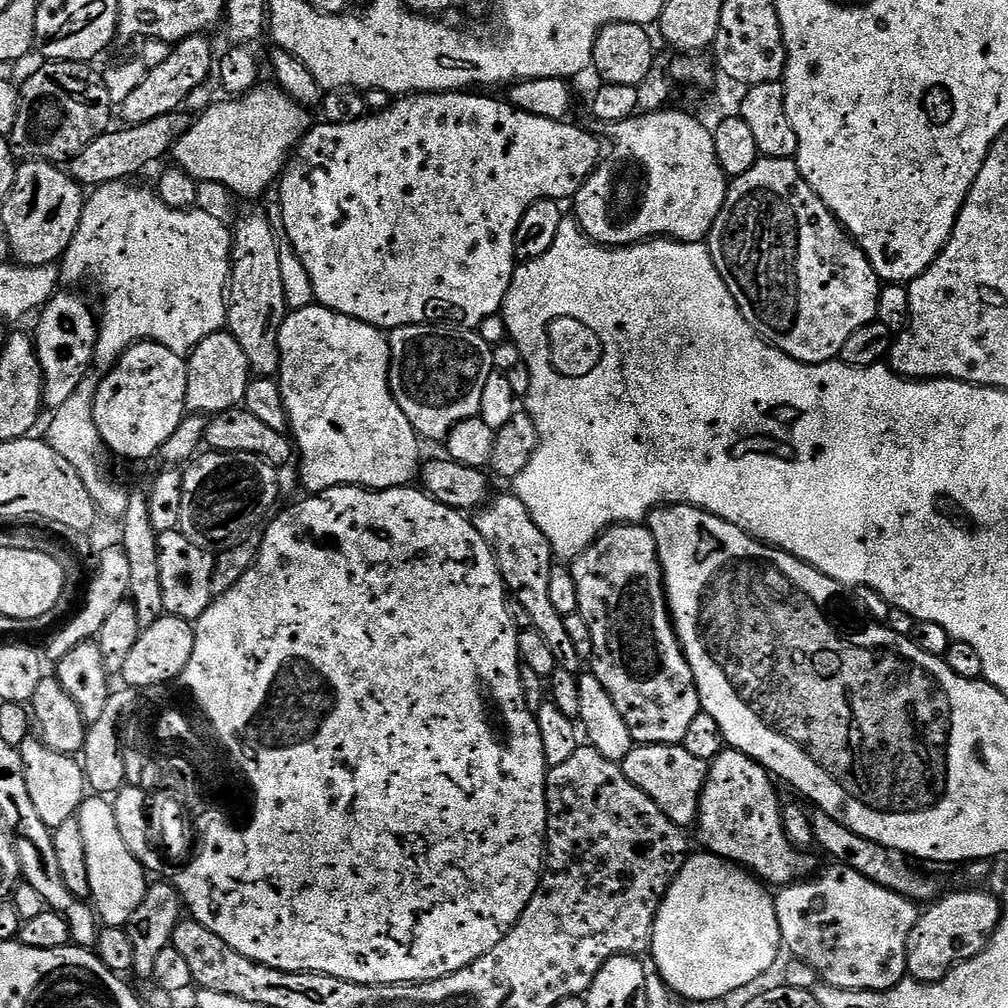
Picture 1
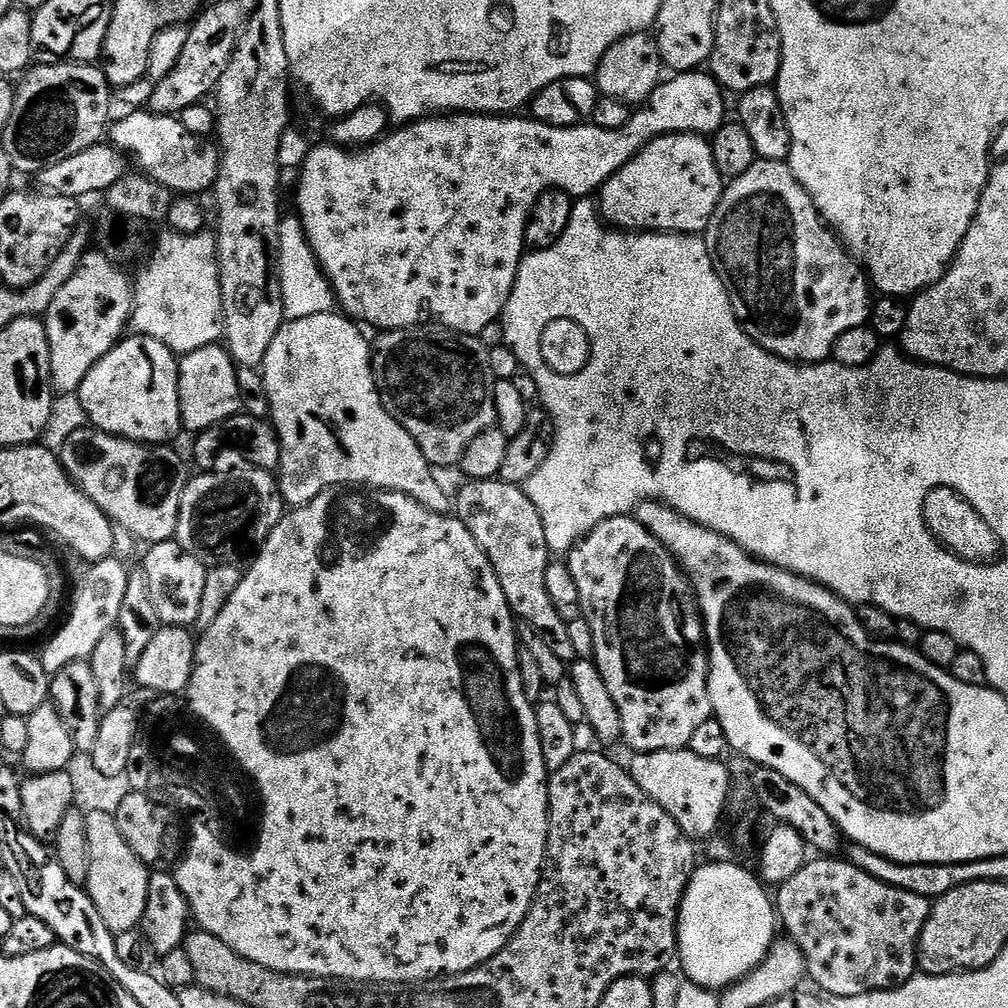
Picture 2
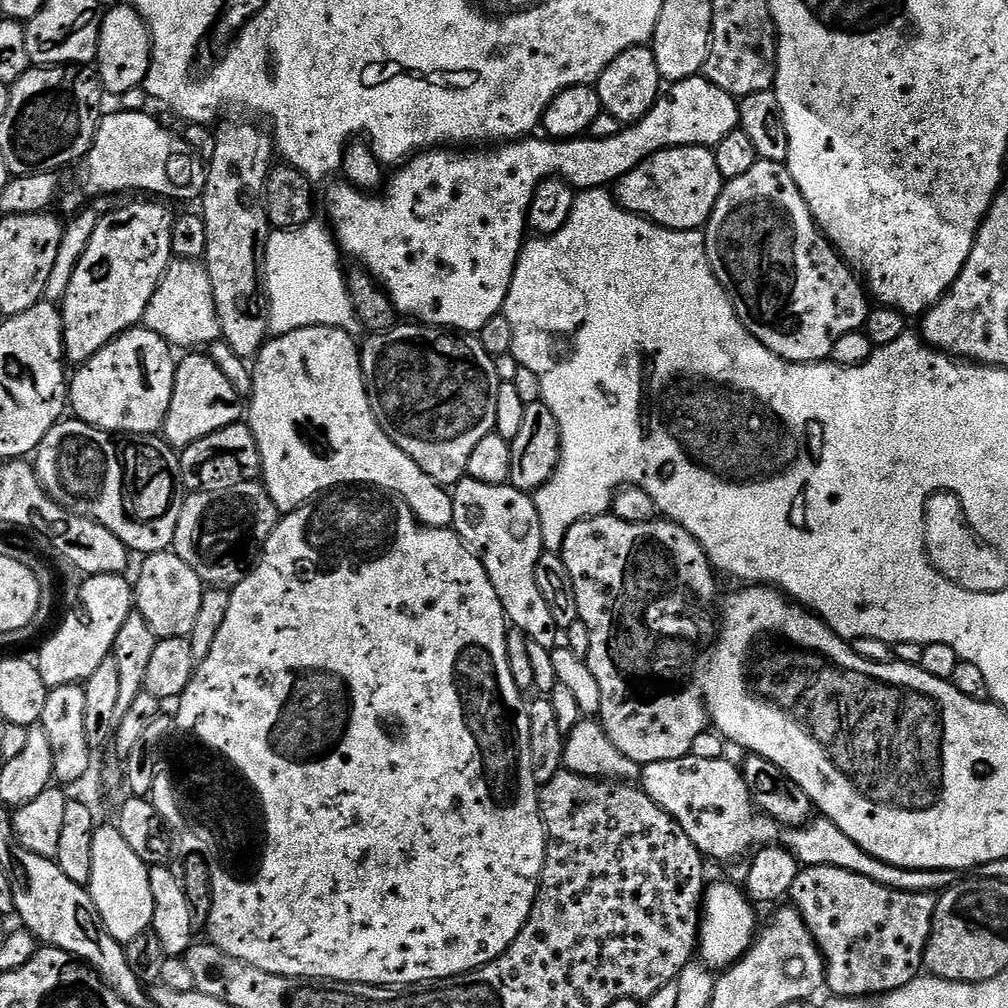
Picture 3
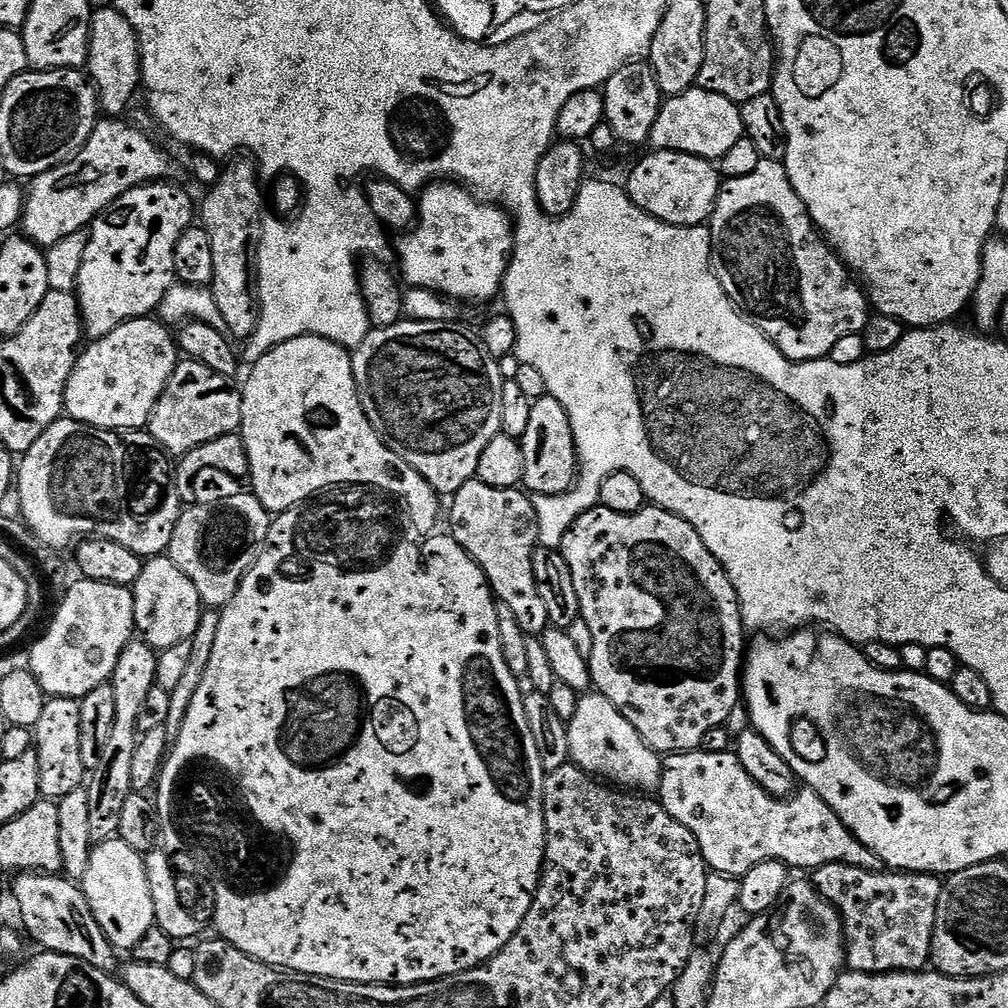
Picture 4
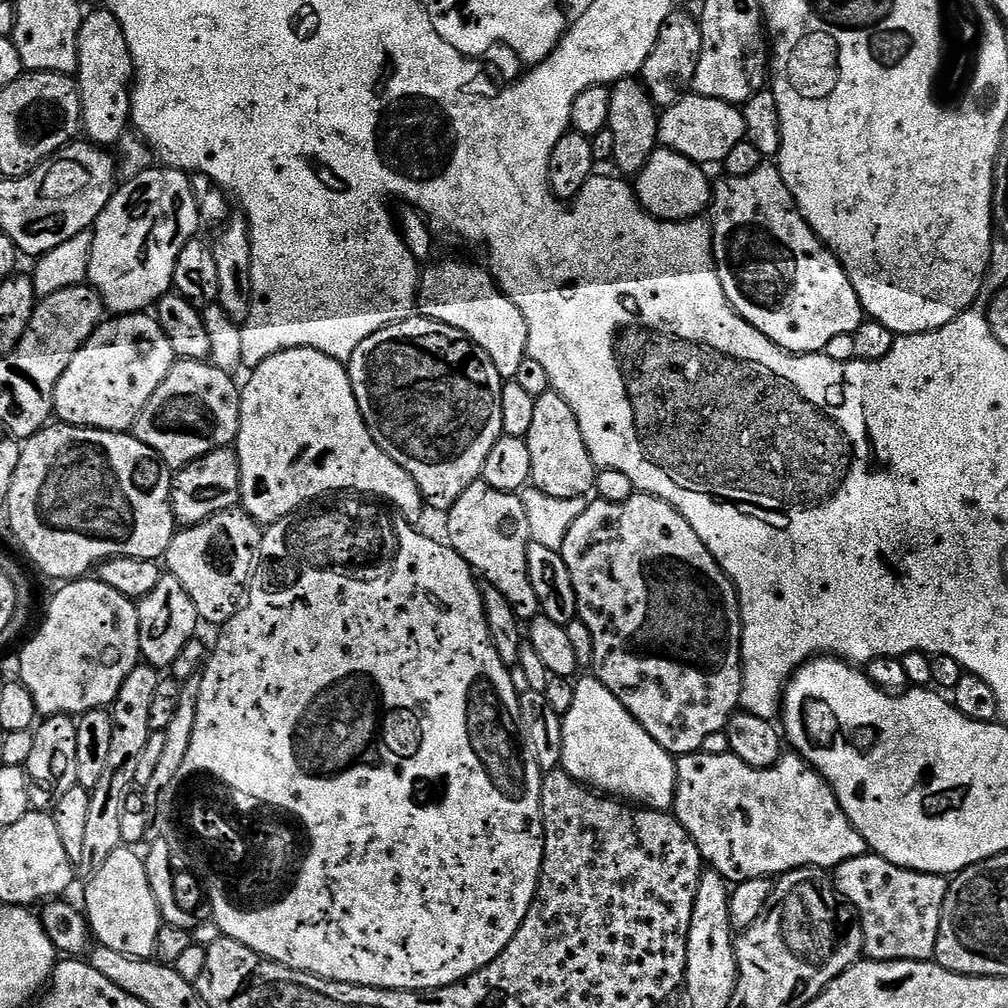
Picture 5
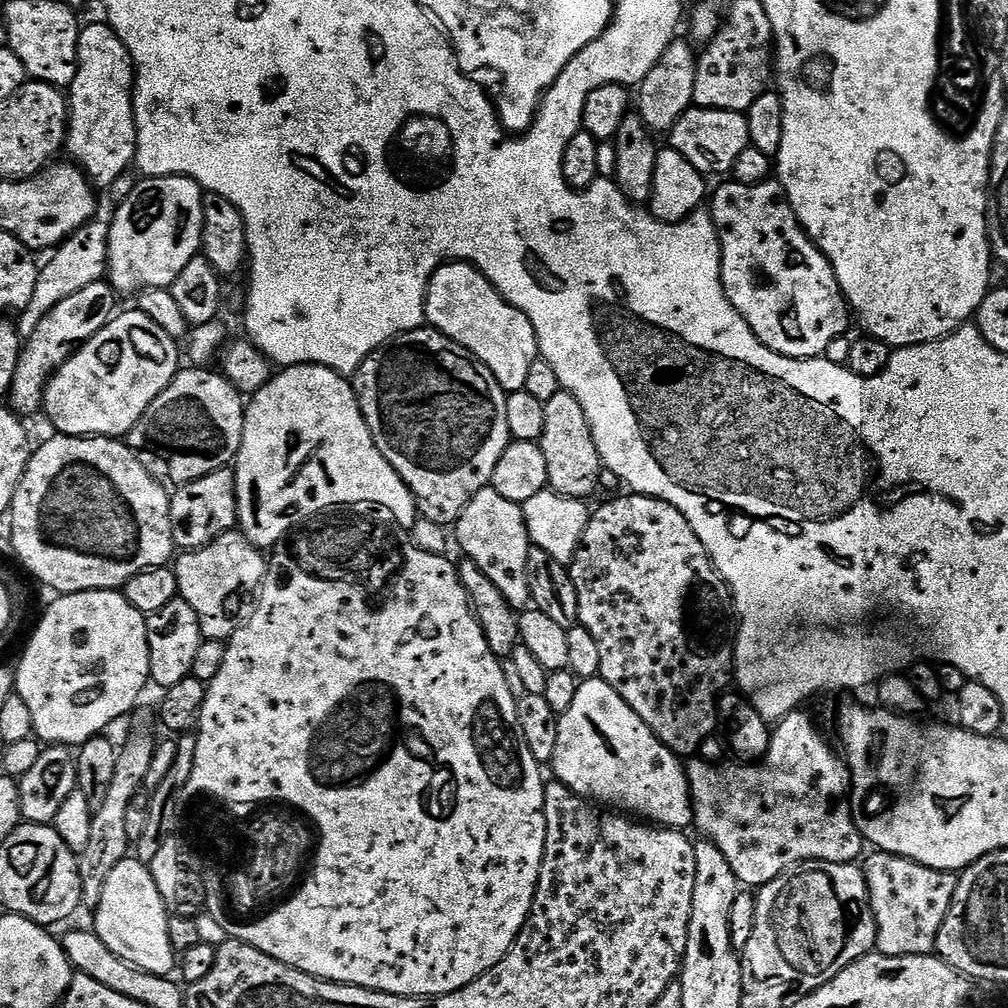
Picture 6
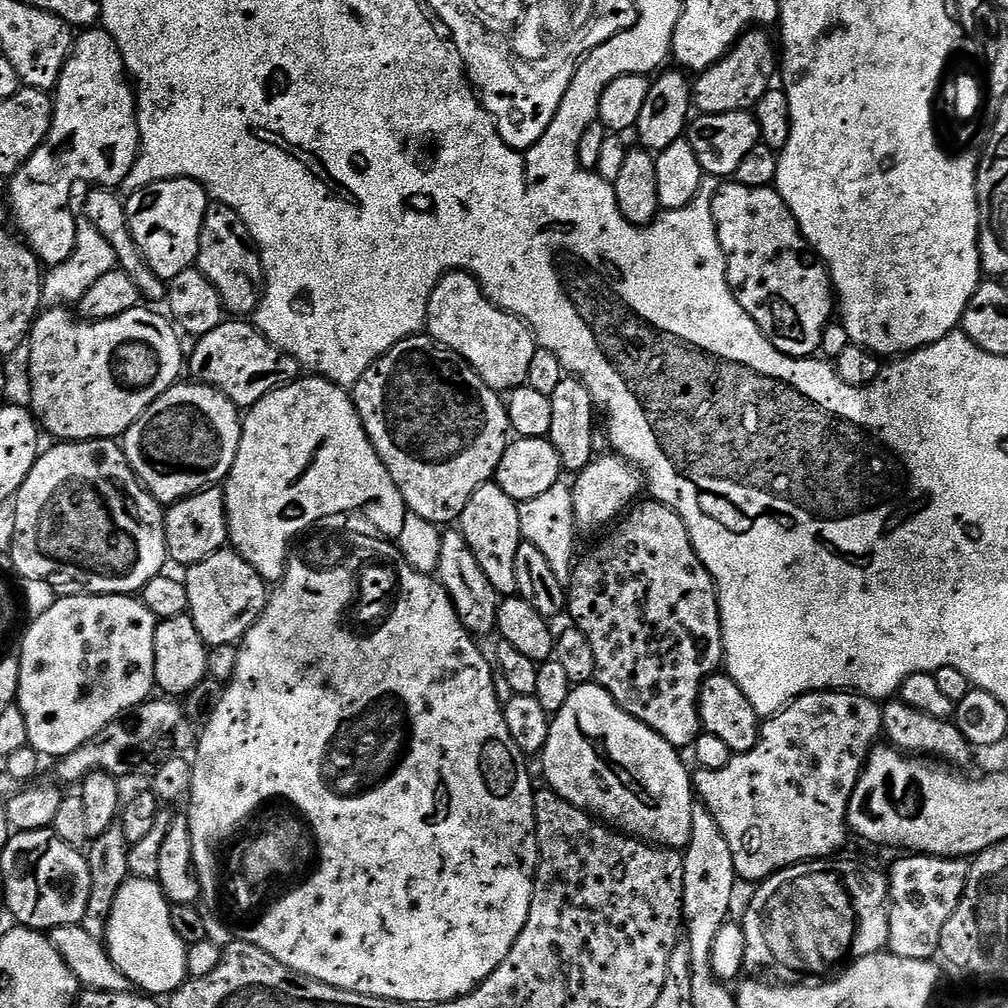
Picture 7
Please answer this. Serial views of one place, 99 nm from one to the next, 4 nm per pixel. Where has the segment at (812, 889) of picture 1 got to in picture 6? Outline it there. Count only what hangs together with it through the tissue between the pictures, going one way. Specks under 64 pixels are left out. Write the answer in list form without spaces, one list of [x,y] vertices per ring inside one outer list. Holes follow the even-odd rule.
[[[879,850],[871,853],[868,864],[863,865],[864,877],[868,883],[868,893],[872,903],[872,912],[876,916],[875,951],[882,956],[931,956],[936,951],[938,930],[942,930],[942,922],[950,910],[950,902],[954,898],[957,873],[934,870],[930,866],[922,866],[913,860],[895,856]]]

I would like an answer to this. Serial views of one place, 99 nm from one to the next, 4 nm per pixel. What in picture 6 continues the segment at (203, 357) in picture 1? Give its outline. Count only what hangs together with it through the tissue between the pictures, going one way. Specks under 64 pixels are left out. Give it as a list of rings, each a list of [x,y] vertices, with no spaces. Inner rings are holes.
[[[195,366],[186,368],[177,371],[170,386],[150,402],[146,414],[142,414],[126,437],[128,447],[143,457],[149,472],[172,486],[189,484],[198,478],[206,478],[206,474],[214,474],[214,470],[229,467],[242,446],[245,397],[219,371]]]

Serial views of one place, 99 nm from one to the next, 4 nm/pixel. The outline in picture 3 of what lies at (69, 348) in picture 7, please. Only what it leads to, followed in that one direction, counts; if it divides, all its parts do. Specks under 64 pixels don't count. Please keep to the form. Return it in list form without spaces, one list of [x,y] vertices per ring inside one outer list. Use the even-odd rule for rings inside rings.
[[[137,326],[128,329],[127,332],[117,336],[111,340],[102,350],[98,350],[98,354],[94,354],[94,358],[90,358],[86,363],[79,365],[75,369],[76,373],[71,373],[70,376],[70,412],[75,419],[86,422],[95,428],[101,428],[104,432],[113,434],[127,434],[129,436],[150,436],[159,433],[163,429],[166,422],[166,414],[170,410],[170,398],[174,394],[174,378],[176,377],[176,366],[178,363],[177,357],[172,357],[173,349],[170,347],[167,340],[164,340],[158,334],[154,334],[150,329],[143,326]]]

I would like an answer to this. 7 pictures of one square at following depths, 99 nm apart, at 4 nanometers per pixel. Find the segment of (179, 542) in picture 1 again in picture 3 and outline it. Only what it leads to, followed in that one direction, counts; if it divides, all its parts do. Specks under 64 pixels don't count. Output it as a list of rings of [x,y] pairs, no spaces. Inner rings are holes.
[[[169,550],[166,552],[149,552],[143,557],[140,564],[140,573],[134,576],[134,608],[140,612],[146,622],[150,625],[150,630],[154,630],[157,640],[166,638],[178,638],[179,636],[188,636],[190,630],[194,630],[194,621],[198,619],[198,609],[202,607],[202,594],[205,590],[205,584],[200,581],[198,574],[182,562],[182,558],[175,552]]]

